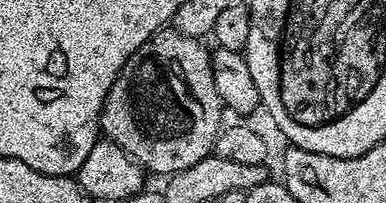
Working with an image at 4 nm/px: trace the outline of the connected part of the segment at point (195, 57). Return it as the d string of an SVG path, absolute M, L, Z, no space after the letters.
M172 26L162 28L146 44L141 44L135 54L129 56L129 61L123 70L119 70L107 94L101 111L104 139L119 146L146 173L158 172L161 178L168 178L179 170L187 170L187 166L195 166L195 162L203 162L203 158L214 155L217 134L223 127L223 105L219 90L215 90L210 49L205 49L201 44L204 43L198 37L178 32Z

